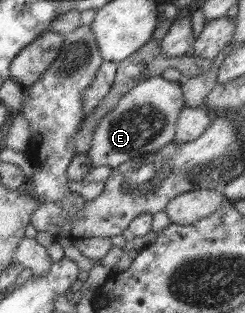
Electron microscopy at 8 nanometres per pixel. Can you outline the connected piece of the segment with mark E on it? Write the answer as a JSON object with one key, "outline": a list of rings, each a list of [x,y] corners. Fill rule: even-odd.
{"outline":[[[161,76],[144,79],[117,100],[116,106],[100,120],[85,154],[93,167],[108,165],[110,169],[140,154],[152,154],[173,141],[179,112],[185,107],[181,81],[166,81]]]}

